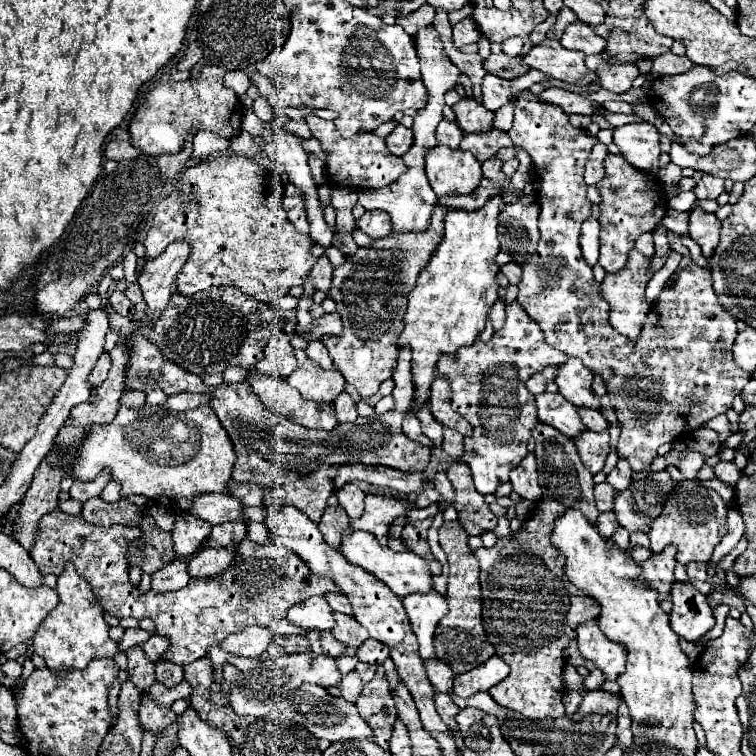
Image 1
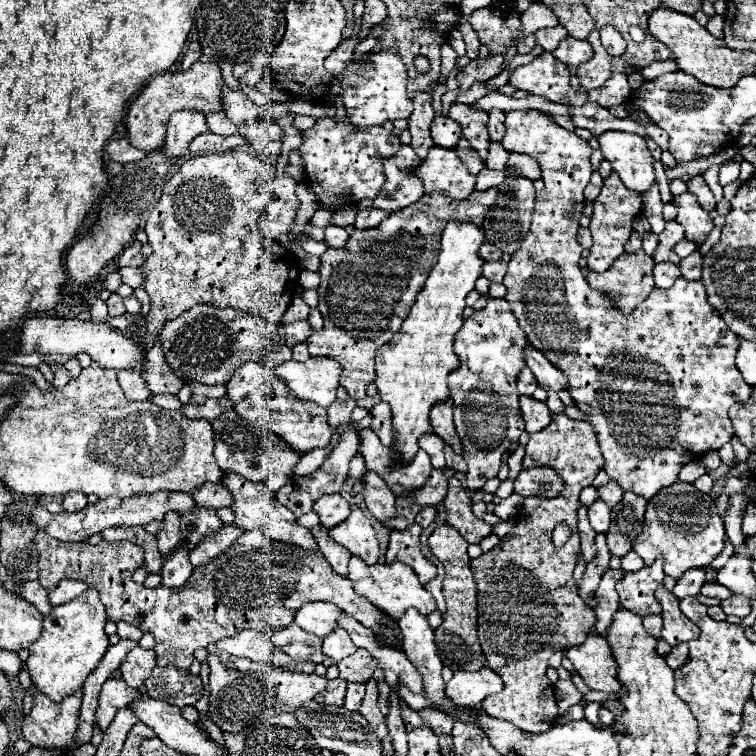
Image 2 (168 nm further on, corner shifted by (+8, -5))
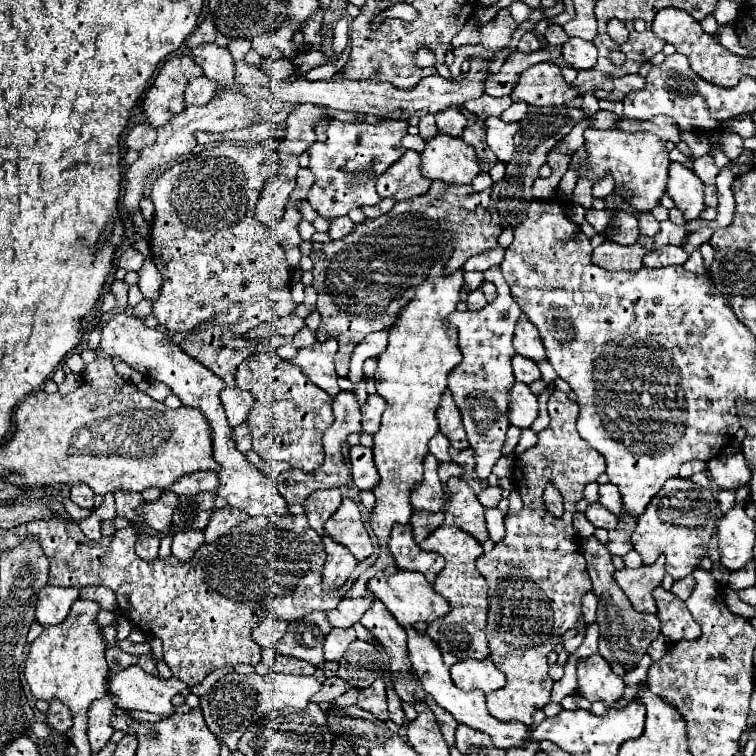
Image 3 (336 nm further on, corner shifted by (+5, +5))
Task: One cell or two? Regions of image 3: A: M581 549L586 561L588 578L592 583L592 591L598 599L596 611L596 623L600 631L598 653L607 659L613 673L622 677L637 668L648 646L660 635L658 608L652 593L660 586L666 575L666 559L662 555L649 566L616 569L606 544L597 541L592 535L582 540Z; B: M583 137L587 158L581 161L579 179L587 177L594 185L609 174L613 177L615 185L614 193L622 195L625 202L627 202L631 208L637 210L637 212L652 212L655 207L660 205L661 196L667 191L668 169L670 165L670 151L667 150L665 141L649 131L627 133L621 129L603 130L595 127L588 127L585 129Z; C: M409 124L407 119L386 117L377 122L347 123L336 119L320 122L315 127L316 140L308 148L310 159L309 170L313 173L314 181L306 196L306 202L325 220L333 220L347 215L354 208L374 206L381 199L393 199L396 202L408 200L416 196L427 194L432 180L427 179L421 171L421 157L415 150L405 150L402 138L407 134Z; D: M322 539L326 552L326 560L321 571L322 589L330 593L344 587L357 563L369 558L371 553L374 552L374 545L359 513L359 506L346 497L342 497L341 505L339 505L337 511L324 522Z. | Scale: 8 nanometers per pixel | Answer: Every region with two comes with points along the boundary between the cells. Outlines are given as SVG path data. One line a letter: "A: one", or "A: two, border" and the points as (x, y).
A: two, border (615, 568), (612, 572), (612, 577), (630, 604), (638, 612), (656, 615)
B: one
C: two, border (406, 150), (375, 181), (376, 192), (382, 198)
D: two, border (324, 535), (329, 535), (340, 543), (358, 561)

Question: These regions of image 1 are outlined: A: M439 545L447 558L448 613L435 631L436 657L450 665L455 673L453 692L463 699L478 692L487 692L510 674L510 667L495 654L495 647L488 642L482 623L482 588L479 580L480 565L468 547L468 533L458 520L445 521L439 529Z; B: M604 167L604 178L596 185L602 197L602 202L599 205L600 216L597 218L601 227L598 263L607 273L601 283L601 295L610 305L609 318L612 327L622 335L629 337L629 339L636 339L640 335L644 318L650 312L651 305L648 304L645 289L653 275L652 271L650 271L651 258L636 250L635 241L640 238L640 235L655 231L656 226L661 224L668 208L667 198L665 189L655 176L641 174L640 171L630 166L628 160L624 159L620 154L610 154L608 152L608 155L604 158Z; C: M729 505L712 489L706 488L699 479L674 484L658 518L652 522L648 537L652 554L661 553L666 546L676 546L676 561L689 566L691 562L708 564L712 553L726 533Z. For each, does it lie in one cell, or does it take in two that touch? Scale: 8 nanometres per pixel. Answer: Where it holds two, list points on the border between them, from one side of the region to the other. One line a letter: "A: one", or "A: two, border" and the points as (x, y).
A: two, border (495, 654), (492, 654), (478, 666), (455, 675)
B: two, border (634, 248), (627, 254), (623, 265), (618, 270), (607, 274)
C: one

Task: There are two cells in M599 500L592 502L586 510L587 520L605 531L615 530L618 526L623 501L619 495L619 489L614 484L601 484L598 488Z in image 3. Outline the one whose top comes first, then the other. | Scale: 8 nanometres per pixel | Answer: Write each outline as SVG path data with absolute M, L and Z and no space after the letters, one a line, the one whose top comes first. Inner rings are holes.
M608 483L599 485L598 490L599 500L597 503L610 511L611 514L620 517L623 501L619 495L619 489L614 484Z
M592 502L586 510L585 516L587 520L595 526L595 528L601 528L605 531L615 530L618 526L620 517L611 514L597 502Z

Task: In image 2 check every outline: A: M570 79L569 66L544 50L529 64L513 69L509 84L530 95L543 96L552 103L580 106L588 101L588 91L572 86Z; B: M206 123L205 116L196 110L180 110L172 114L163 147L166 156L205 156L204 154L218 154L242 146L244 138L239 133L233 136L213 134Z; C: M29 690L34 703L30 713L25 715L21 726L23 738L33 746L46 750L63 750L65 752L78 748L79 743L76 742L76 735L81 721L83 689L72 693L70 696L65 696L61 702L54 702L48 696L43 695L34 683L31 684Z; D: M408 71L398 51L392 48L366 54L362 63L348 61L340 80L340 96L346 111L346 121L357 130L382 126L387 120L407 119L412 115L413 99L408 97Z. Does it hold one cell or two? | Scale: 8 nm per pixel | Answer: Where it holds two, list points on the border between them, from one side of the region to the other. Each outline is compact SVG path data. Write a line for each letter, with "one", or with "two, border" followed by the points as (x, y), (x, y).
A: one
B: two, border (209, 132), (199, 134), (188, 145), (189, 153)
C: one
D: one

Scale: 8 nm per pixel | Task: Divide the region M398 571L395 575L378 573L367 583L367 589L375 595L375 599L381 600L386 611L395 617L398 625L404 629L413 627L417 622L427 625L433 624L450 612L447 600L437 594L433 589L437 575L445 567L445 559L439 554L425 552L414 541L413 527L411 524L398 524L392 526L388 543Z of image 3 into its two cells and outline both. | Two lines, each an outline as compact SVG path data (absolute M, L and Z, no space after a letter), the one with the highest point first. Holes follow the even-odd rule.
M410 523L392 526L388 546L398 570L419 572L431 585L445 567L441 555L425 552L415 543Z
M398 570L395 575L378 573L367 583L367 589L375 595L375 599L383 602L386 611L392 614L398 625L404 629L413 627L413 624L417 624L417 622L431 625L450 612L447 600L437 594L433 586L419 572Z

